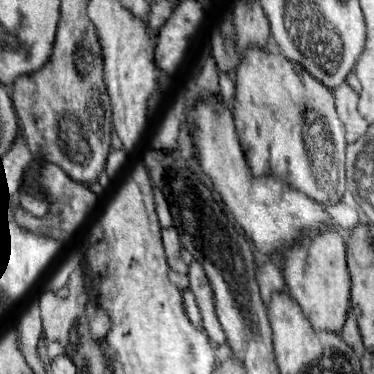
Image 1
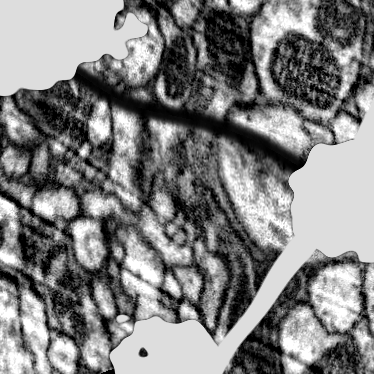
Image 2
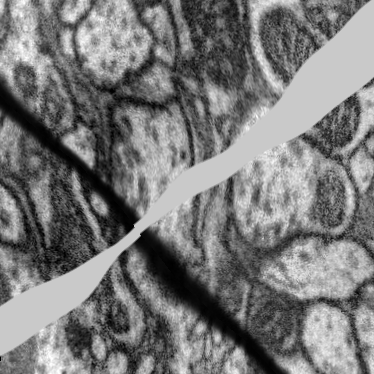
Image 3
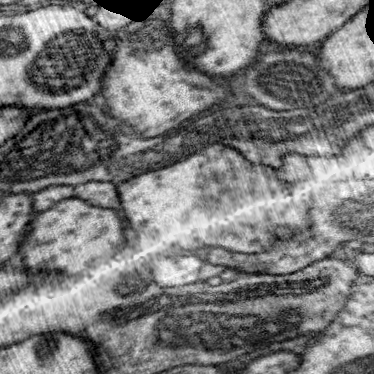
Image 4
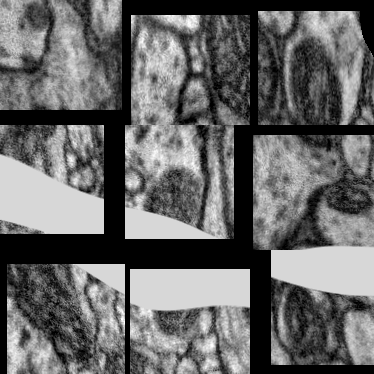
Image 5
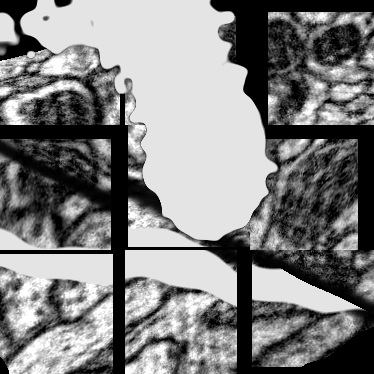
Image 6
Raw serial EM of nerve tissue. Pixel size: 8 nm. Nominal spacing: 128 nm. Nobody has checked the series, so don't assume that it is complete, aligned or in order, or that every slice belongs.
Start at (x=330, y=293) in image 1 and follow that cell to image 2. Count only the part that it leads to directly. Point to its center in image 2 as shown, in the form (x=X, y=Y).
(x=335, y=287)

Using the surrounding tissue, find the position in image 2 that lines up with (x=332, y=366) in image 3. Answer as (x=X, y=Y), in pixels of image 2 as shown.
(x=341, y=325)

